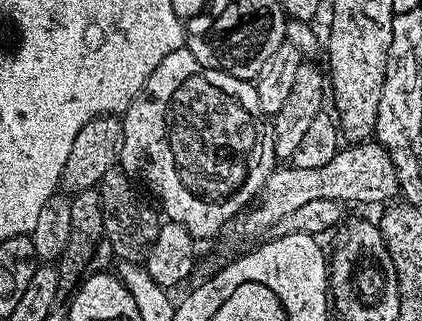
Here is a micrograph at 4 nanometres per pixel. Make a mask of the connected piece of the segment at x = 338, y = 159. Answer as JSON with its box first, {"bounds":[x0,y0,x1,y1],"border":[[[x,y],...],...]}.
{"bounds":[237,142,400,236],"border":[[[363,142],[358,146],[343,146],[333,158],[333,162],[325,162],[325,166],[317,166],[317,170],[301,170],[294,166],[276,167],[257,202],[252,203],[238,217],[237,225],[239,224],[239,232],[243,236],[259,236],[262,232],[264,235],[270,233],[271,227],[281,222],[285,214],[293,214],[293,210],[314,202],[317,198],[333,198],[344,202],[356,200],[359,204],[379,204],[382,200],[394,201],[400,192],[393,158],[389,158],[382,144]]]}

